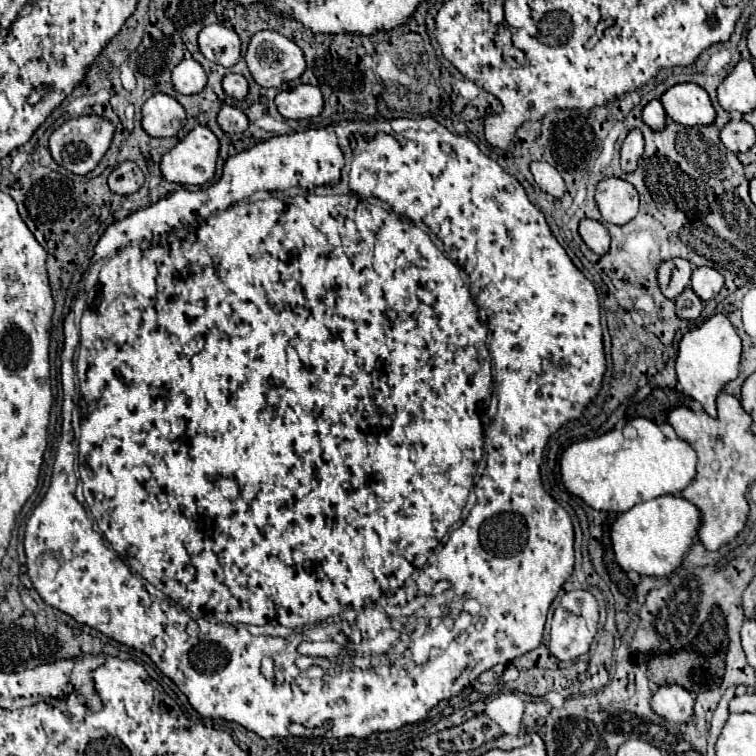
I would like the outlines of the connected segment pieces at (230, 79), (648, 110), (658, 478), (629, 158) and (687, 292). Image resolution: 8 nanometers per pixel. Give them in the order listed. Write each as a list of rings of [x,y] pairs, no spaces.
[[[227,74],[223,78],[223,90],[225,90],[227,96],[241,100],[241,98],[247,96],[249,86],[247,86],[247,80],[241,74]]]
[[[653,98],[651,102],[645,104],[645,108],[643,108],[643,122],[645,122],[647,126],[659,130],[659,128],[663,128],[665,118],[667,118],[667,114],[665,114],[665,110],[663,110],[663,104],[661,104],[657,98]]]
[[[633,418],[629,422],[637,428],[637,438],[629,440],[621,430],[609,430],[597,438],[573,442],[561,454],[561,482],[595,510],[627,512],[643,500],[683,490],[695,478],[697,456],[689,442],[669,440],[655,422],[647,418]]]
[[[633,128],[633,130],[629,130],[629,134],[621,146],[621,168],[623,168],[623,172],[633,172],[641,154],[643,154],[643,134],[641,134],[641,130]]]
[[[685,288],[675,298],[675,304],[677,304],[677,316],[679,318],[687,318],[687,320],[699,318],[699,314],[703,310],[703,300],[691,288]]]

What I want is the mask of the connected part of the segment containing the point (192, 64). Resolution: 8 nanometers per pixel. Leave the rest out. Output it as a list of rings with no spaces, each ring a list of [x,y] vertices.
[[[193,58],[179,62],[171,72],[171,84],[179,94],[197,94],[207,84],[205,70]]]

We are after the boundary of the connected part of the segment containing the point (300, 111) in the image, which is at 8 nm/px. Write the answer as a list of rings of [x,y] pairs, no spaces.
[[[297,84],[275,96],[275,106],[283,118],[313,118],[323,110],[323,96],[317,86]]]

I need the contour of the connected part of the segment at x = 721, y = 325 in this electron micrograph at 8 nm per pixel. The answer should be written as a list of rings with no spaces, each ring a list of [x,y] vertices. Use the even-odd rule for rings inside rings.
[[[723,314],[711,316],[701,326],[683,334],[679,342],[675,370],[677,370],[677,380],[681,390],[689,394],[693,400],[697,400],[709,416],[717,416],[715,398],[719,396],[719,392],[729,380],[737,378],[739,356],[741,356],[741,338],[731,326],[729,318]]]

